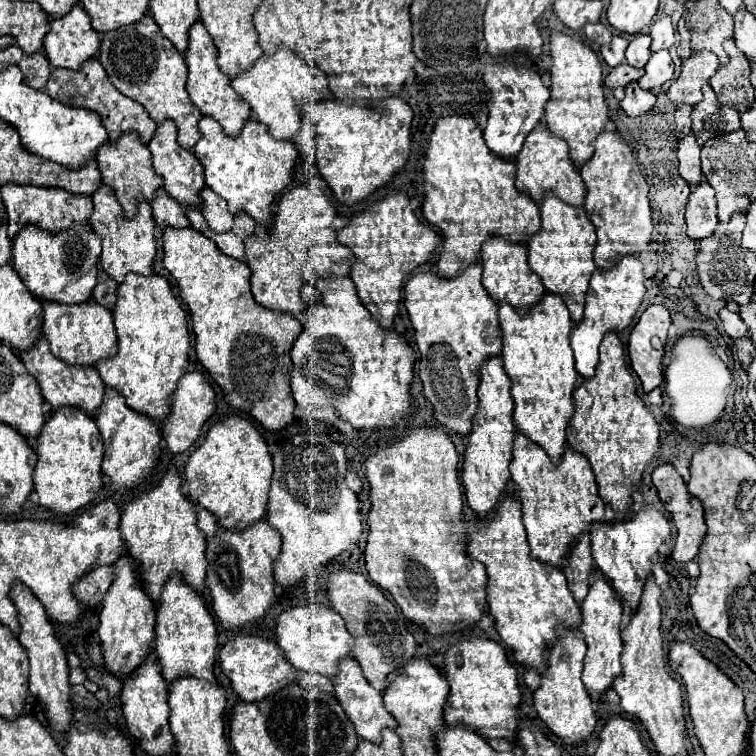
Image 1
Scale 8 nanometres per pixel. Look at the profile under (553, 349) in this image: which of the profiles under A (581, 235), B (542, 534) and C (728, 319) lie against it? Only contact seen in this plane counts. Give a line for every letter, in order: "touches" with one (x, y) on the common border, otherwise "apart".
A: touches (564, 303)
B: touches (542, 448)
C: apart

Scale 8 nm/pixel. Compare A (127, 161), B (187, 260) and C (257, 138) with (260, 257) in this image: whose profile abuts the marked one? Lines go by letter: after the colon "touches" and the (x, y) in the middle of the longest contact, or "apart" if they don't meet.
A: apart
B: touches (255, 299)
C: touches (284, 192)

